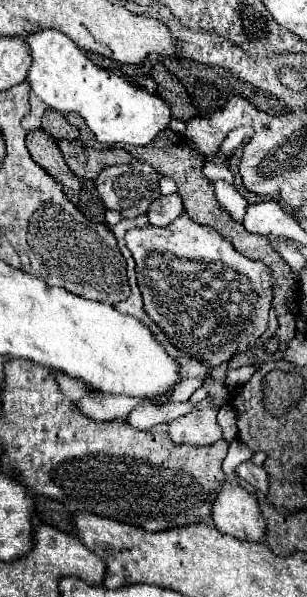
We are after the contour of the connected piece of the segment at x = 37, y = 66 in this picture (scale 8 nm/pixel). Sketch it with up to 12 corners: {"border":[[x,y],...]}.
{"border":[[33,31],[31,91],[81,113],[101,143],[145,145],[165,101],[97,67],[65,33]]}

